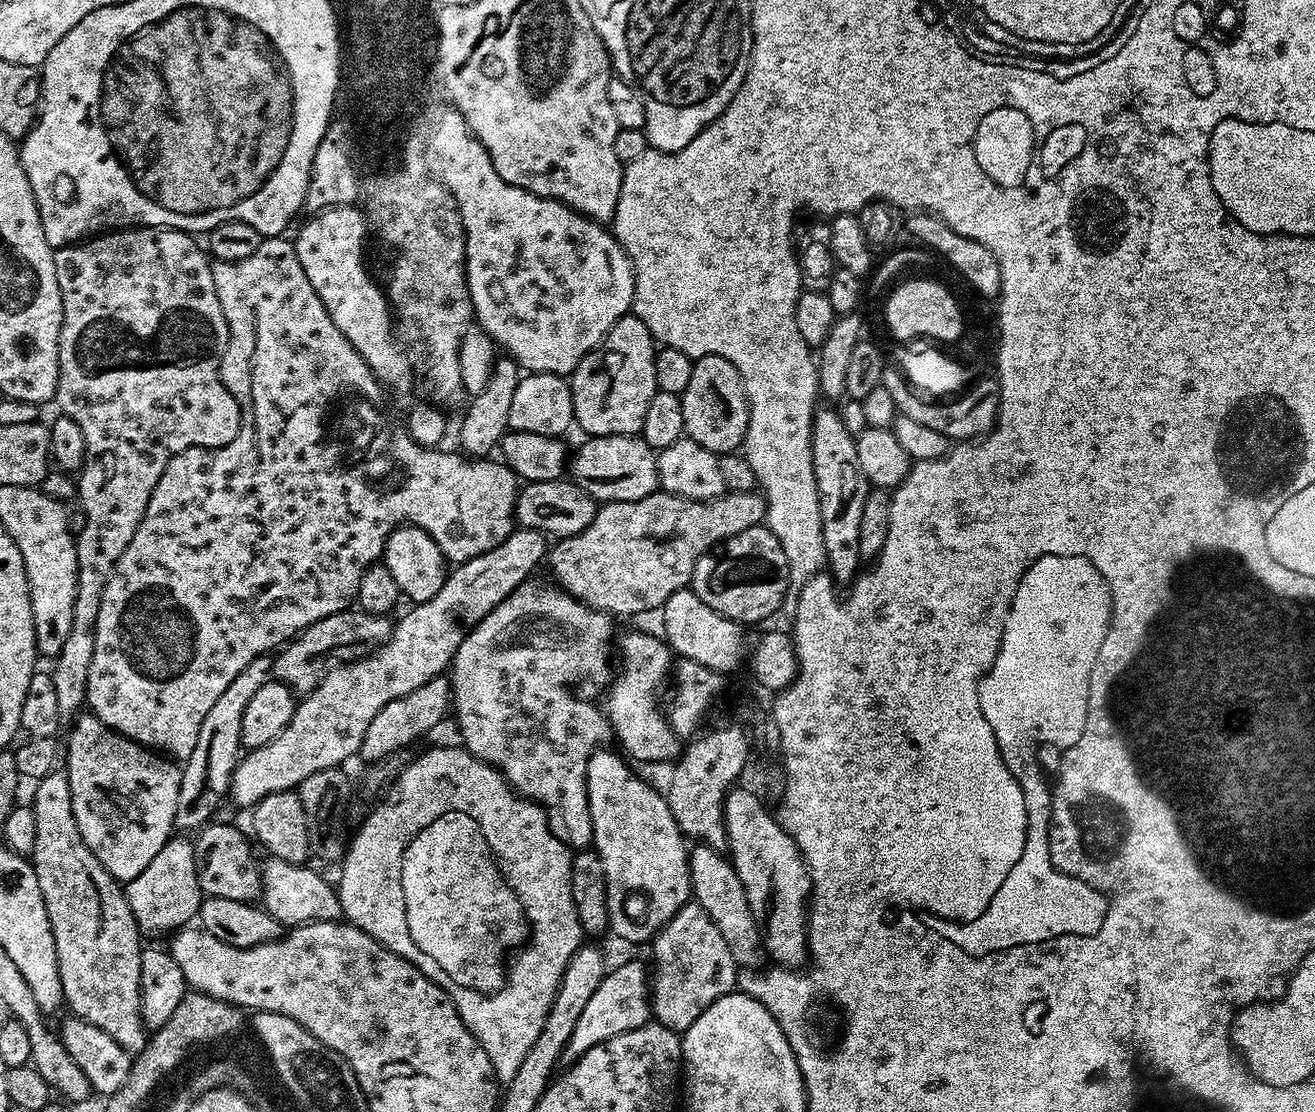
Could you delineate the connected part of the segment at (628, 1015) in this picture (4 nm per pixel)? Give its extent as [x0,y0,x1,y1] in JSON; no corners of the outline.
[560,960,650,1066]

